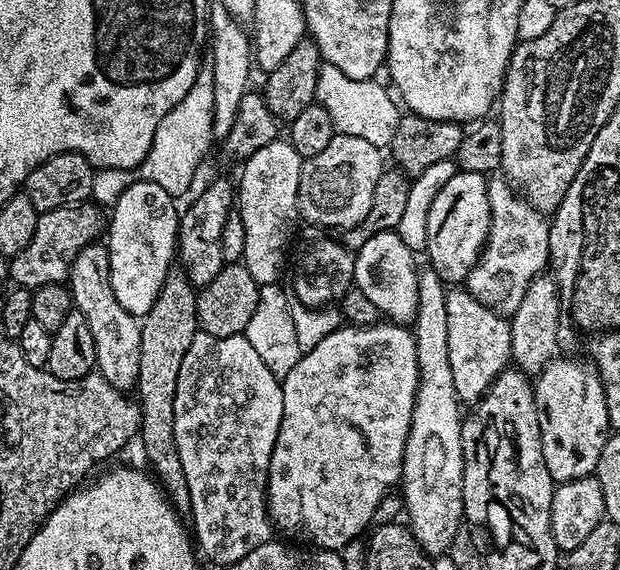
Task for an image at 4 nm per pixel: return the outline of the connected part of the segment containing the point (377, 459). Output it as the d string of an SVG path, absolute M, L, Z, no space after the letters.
M392 322L340 326L320 337L281 380L283 413L273 458L269 458L267 512L278 531L308 540L319 550L342 550L372 527L378 504L403 475L406 436L418 390L417 346L410 327Z

